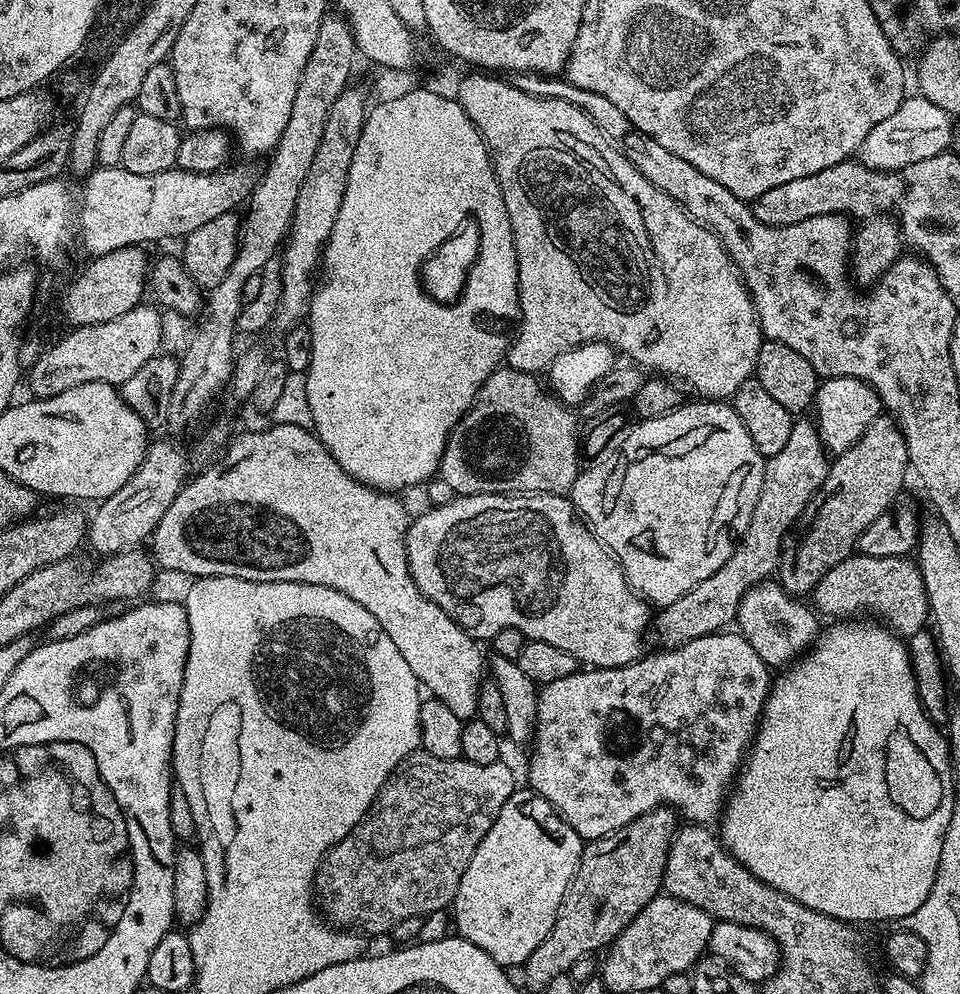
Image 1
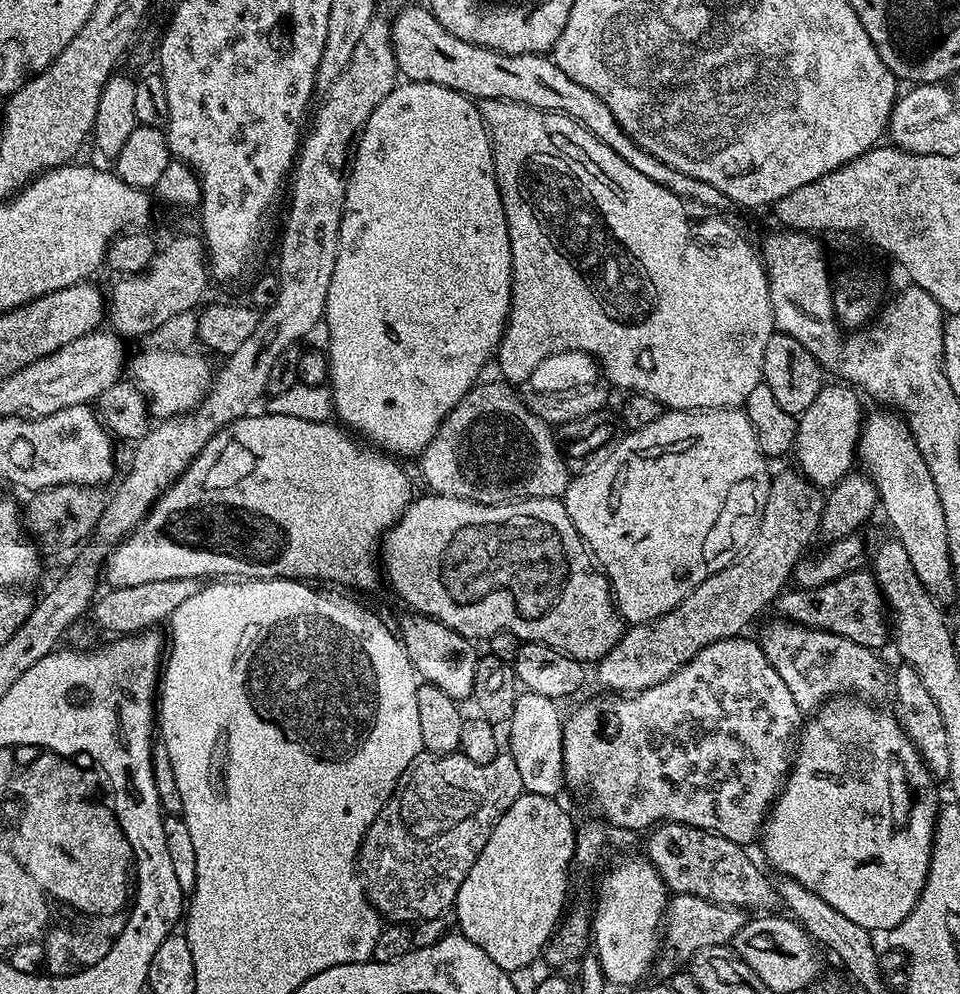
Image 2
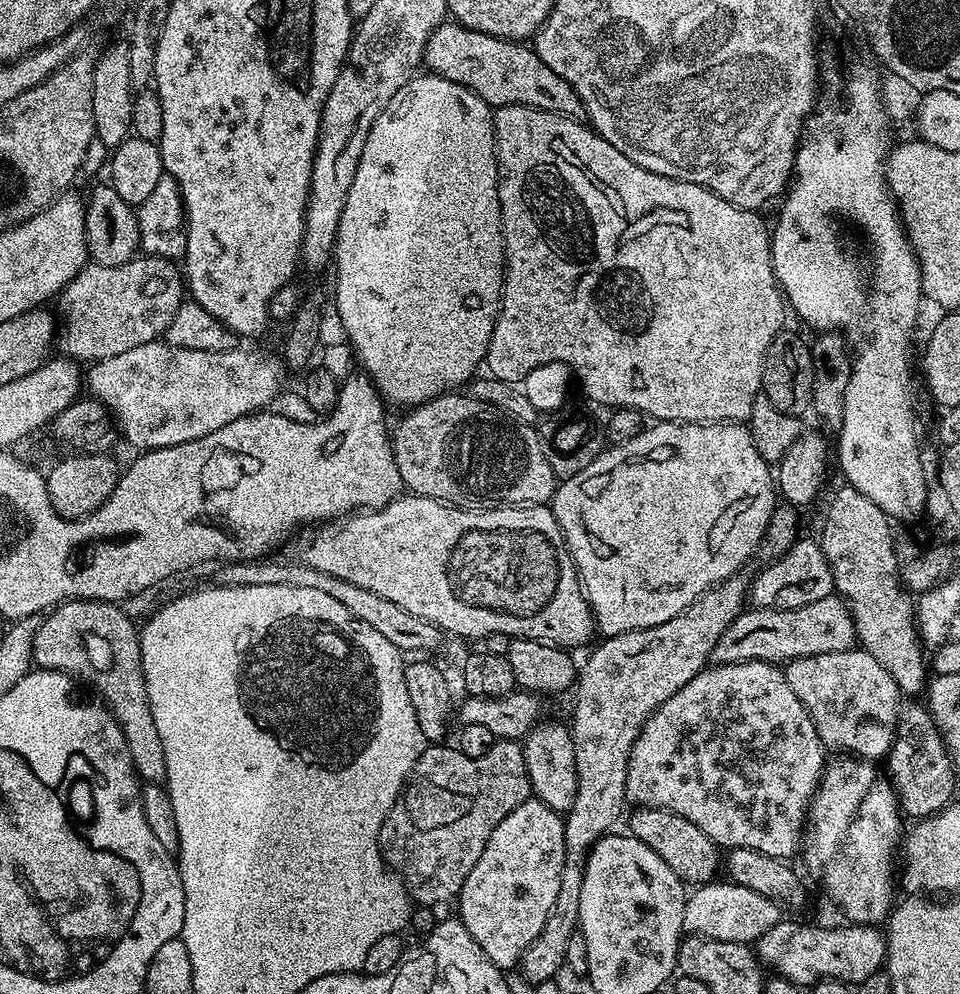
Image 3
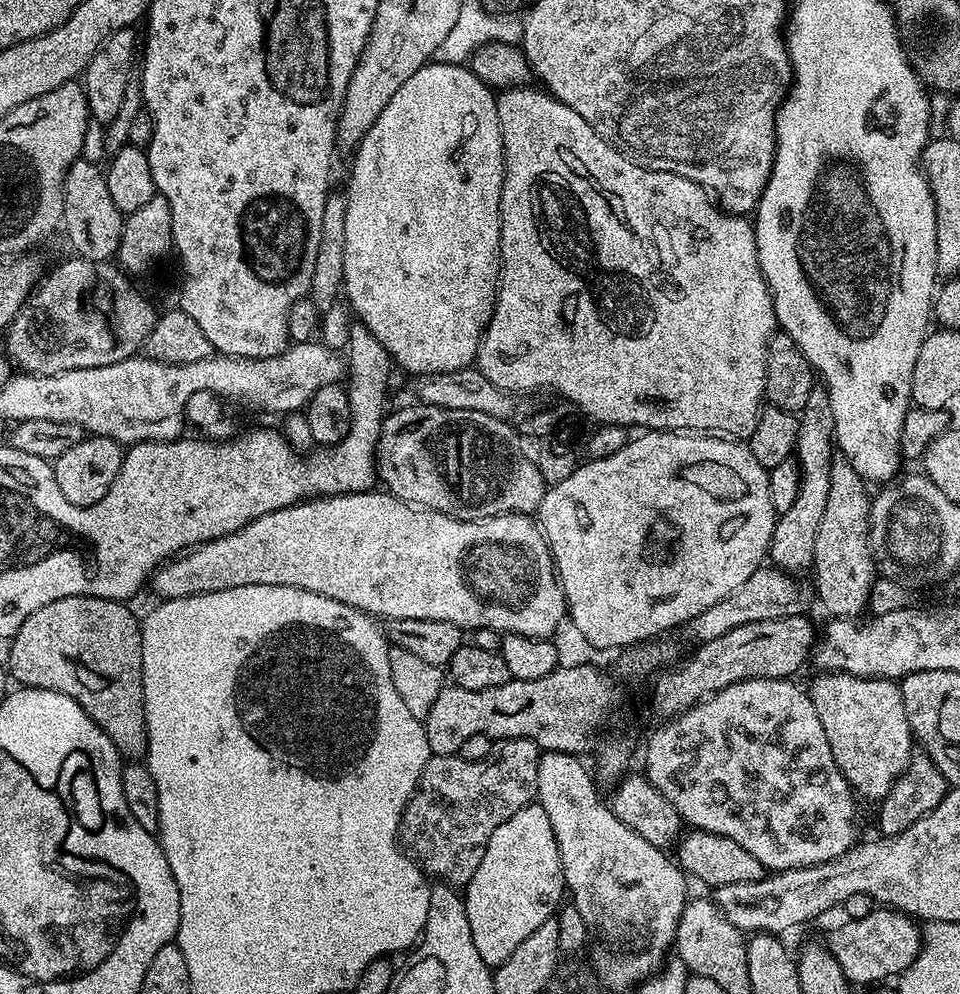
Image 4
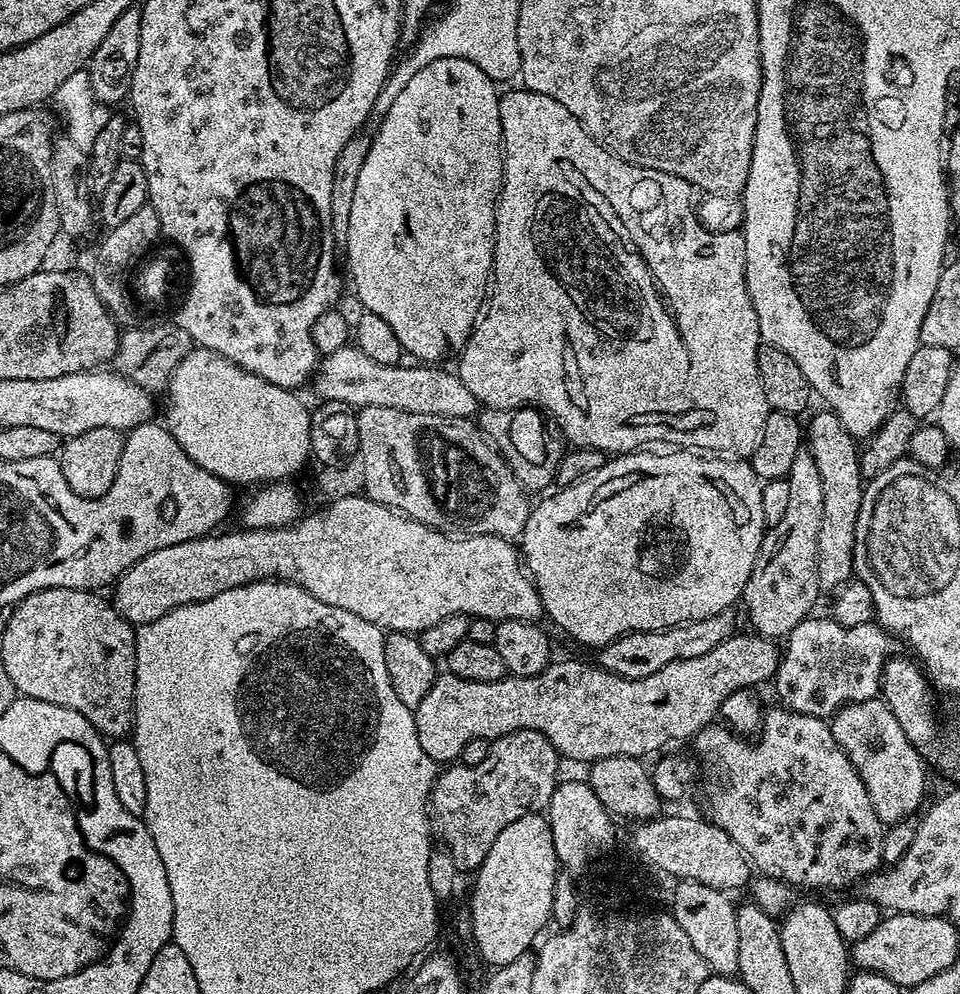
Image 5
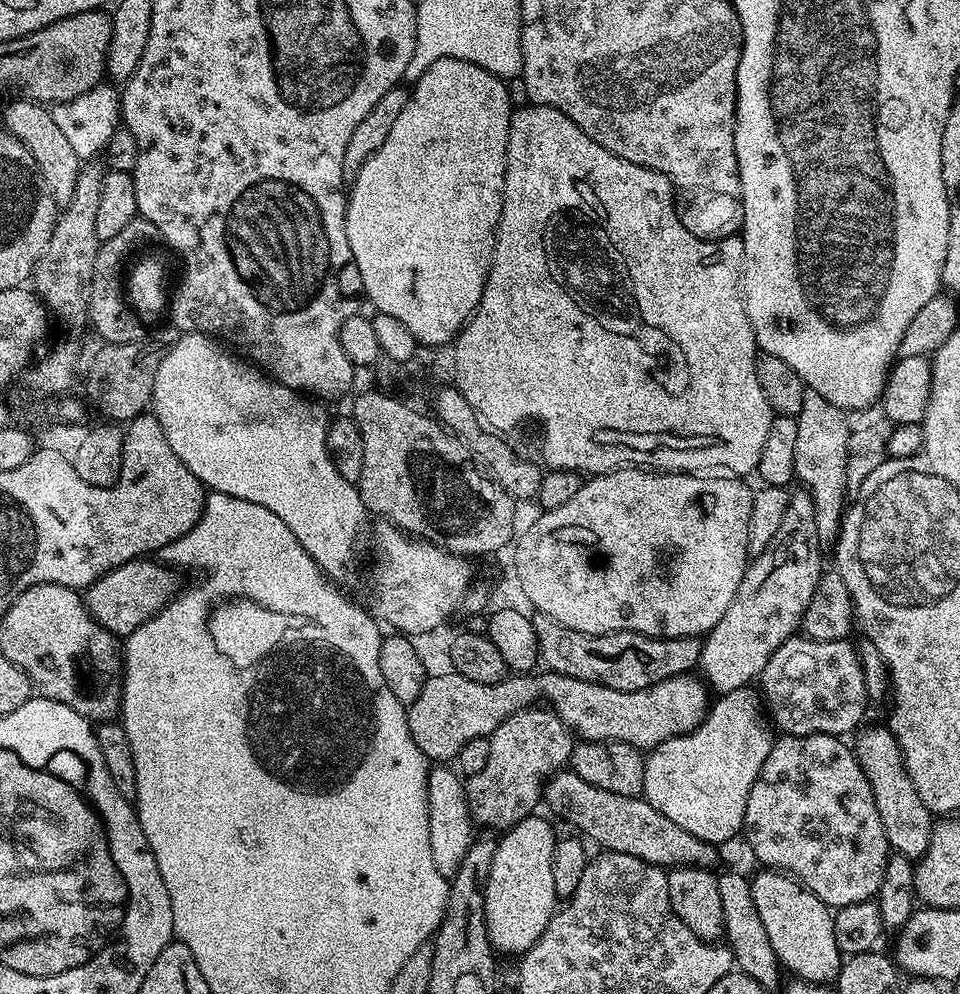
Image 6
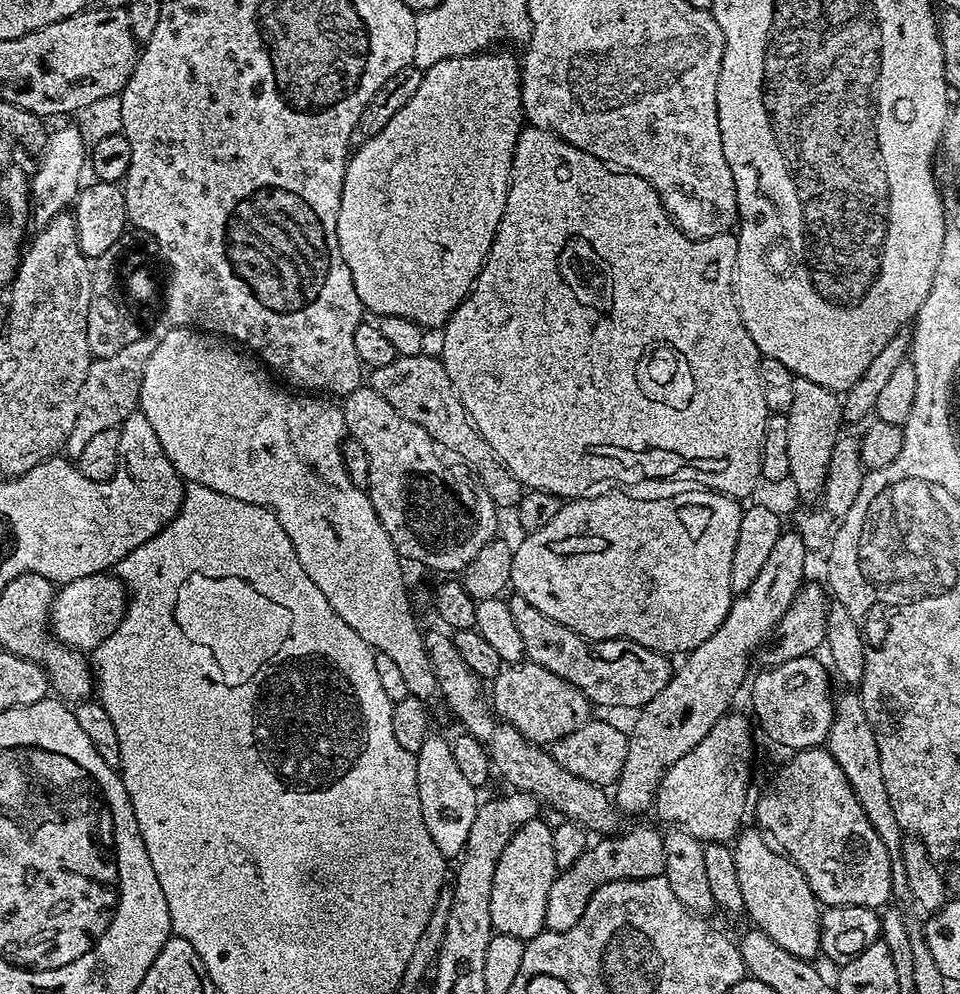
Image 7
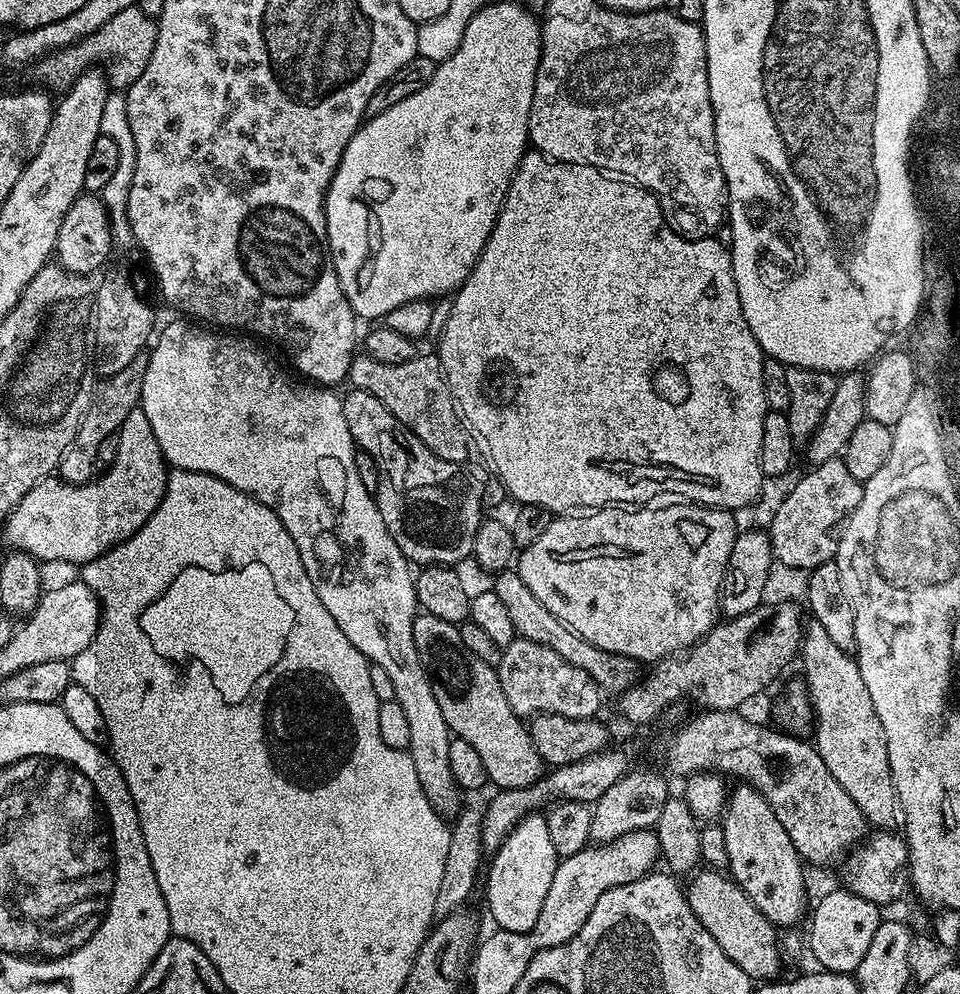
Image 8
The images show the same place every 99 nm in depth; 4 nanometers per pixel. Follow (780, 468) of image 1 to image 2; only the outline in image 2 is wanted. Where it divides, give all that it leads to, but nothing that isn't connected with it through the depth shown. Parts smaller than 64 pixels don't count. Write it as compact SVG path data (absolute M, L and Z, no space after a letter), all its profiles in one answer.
M799 471L775 473L760 525L748 547L722 571L703 580L677 608L657 620L631 625L595 665L601 689L612 694L641 692L670 678L710 642L741 635L744 627L789 587L796 563L809 551L808 543L817 539L825 499L825 493Z

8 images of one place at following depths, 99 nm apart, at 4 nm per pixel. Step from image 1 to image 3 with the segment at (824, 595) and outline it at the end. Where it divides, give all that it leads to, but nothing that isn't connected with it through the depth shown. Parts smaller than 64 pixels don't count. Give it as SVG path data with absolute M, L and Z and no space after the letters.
M833 594L810 602L810 606L798 606L778 610L777 608L749 607L741 612L718 638L712 651L712 664L737 664L747 660L767 660L783 666L789 660L818 654L834 654L849 651L857 643L856 627L848 606Z

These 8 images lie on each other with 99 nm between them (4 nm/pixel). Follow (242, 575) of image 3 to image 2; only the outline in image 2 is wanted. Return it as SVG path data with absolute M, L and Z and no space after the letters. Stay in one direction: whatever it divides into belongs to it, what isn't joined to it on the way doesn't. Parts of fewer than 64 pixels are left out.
M174 578L166 582L142 582L142 586L122 586L121 588L108 588L101 591L96 599L92 602L90 609L90 617L100 628L112 632L113 637L133 636L135 632L145 632L160 626L163 622L171 621L174 610L178 610L178 606L182 606L182 602L186 602L190 598L194 598L194 594L198 594L198 590L204 588L205 581L201 578Z

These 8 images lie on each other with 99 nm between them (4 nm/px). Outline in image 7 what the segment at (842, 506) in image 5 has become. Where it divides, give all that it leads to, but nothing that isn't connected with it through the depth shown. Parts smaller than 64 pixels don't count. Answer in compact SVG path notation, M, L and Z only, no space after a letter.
M796 376L794 402L790 402L790 410L786 415L790 457L788 480L796 487L796 492L802 499L815 501L823 493L828 482L834 446L842 435L841 397L826 386L818 386L818 382L810 382L810 378Z

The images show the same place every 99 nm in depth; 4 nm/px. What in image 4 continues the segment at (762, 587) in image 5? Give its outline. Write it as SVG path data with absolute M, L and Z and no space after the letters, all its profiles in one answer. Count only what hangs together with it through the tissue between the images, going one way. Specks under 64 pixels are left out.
M813 386L810 398L806 398L806 406L798 415L800 425L794 453L794 459L800 466L798 498L794 498L790 510L779 513L770 549L771 563L789 574L803 573L800 572L803 568L811 569L814 538L818 538L818 525L822 523L822 514L826 514L826 502L830 495L830 466L834 459L836 423L834 406L830 404L827 388Z

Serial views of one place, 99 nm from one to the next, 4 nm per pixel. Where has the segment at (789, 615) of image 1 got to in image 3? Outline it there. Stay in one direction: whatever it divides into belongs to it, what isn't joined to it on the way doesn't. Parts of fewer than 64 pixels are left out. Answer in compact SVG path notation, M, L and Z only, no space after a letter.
M849 650L846 652L835 652L834 654L803 656L797 660L789 660L787 664L783 665L783 669L786 682L790 682L790 690L794 690L794 694L798 694L798 702L802 702L802 706L806 706L806 710L810 714L810 718L820 735L820 743L824 745L825 749L832 750L832 748L837 748L835 750L837 753L851 754L857 758L863 758L873 762L883 761L888 753L892 751L892 744L896 740L896 719L900 713L902 693L898 681L884 669L882 662L875 660L869 652Z

